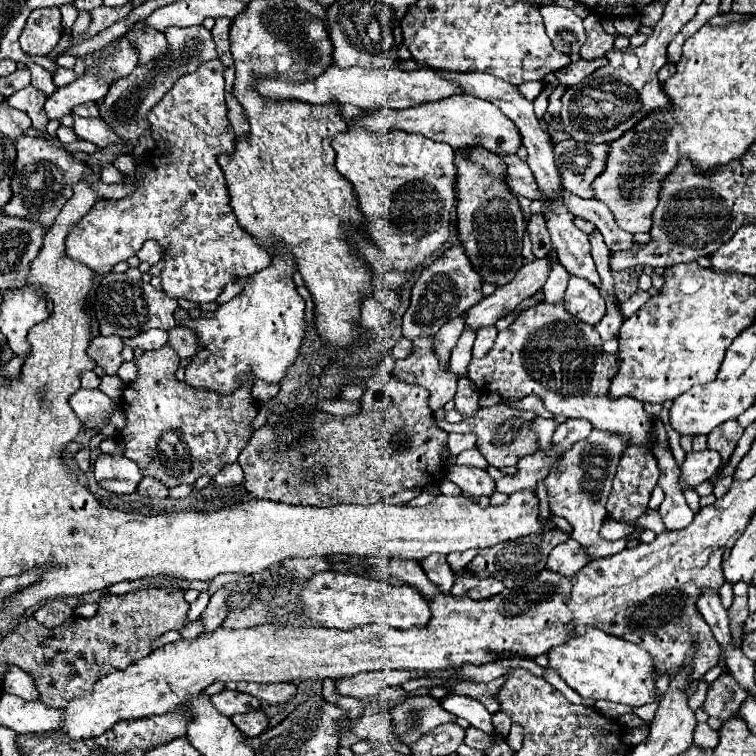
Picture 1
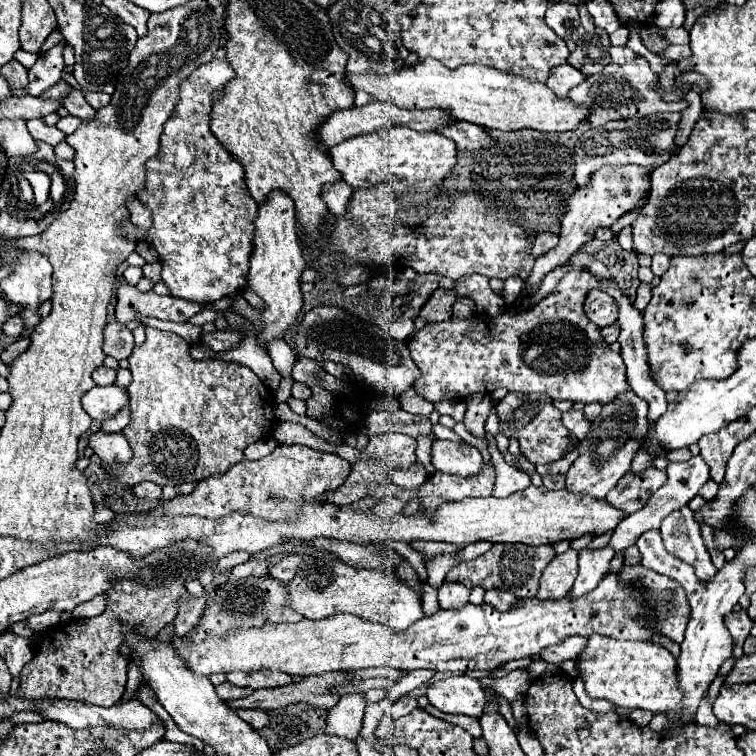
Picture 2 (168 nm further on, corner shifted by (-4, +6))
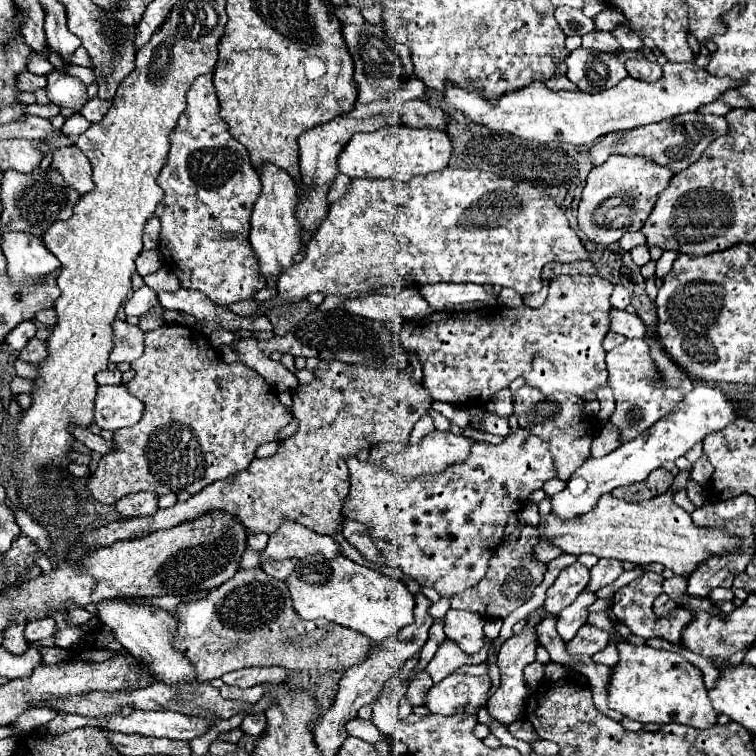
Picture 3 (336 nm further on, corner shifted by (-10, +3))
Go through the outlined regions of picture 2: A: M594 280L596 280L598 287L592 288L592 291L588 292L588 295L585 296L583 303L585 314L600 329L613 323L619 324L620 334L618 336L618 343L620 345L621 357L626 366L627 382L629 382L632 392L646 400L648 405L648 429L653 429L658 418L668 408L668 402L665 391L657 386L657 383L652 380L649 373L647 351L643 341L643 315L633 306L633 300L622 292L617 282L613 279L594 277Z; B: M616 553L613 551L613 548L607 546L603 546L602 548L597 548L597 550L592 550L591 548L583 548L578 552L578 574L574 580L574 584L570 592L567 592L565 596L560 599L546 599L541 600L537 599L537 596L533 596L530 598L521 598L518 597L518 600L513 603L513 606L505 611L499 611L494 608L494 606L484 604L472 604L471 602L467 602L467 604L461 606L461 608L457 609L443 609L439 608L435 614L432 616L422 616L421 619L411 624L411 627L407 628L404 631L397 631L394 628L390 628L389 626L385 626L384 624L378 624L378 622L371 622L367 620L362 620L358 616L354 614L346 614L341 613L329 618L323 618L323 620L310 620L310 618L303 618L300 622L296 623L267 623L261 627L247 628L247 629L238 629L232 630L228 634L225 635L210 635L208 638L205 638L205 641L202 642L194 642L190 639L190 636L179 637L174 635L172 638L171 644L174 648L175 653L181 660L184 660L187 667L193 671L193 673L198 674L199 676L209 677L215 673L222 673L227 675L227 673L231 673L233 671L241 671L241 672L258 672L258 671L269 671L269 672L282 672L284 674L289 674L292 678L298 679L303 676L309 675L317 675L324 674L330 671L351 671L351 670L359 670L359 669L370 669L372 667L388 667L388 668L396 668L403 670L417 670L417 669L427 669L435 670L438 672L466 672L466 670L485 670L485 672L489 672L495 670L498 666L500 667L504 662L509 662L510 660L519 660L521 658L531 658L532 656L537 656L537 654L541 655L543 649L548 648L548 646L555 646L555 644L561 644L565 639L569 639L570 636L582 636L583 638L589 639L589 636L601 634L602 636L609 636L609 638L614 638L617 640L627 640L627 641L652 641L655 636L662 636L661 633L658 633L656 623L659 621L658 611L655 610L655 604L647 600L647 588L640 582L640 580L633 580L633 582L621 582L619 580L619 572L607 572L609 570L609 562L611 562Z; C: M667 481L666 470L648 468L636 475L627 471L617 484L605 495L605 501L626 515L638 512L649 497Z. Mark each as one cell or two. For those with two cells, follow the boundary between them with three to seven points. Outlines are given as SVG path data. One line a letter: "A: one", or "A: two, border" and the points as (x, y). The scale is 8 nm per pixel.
A: two, border (597, 287), (614, 299), (617, 307), (616, 322)
B: two, border (606, 571), (591, 591), (575, 596), (569, 594)
C: one

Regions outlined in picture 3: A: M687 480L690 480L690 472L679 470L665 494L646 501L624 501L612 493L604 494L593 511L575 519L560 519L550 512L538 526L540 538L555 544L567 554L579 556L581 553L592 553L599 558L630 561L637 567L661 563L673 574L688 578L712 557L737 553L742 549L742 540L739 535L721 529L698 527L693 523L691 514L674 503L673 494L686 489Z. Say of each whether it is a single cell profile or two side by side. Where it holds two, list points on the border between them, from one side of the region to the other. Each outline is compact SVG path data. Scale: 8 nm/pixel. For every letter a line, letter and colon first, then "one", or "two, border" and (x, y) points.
A: one

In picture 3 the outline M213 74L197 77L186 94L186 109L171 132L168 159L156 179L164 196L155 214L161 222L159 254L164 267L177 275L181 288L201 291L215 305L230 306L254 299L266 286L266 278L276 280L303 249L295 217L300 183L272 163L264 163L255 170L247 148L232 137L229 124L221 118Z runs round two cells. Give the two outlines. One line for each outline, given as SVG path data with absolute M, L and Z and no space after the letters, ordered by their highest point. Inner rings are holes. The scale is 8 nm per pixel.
M213 74L197 77L186 94L186 109L171 132L168 159L156 179L164 196L155 214L161 222L159 254L164 267L177 275L181 288L201 291L215 305L230 306L254 299L266 286L266 278L261 275L257 256L249 241L250 215L261 193L261 180L247 148L232 137L229 124L221 118Z
M264 163L256 171L261 180L261 193L250 215L249 241L257 256L261 275L264 278L270 277L276 280L284 268L294 263L293 256L303 249L300 225L295 217L300 183L293 180L287 171L272 163Z

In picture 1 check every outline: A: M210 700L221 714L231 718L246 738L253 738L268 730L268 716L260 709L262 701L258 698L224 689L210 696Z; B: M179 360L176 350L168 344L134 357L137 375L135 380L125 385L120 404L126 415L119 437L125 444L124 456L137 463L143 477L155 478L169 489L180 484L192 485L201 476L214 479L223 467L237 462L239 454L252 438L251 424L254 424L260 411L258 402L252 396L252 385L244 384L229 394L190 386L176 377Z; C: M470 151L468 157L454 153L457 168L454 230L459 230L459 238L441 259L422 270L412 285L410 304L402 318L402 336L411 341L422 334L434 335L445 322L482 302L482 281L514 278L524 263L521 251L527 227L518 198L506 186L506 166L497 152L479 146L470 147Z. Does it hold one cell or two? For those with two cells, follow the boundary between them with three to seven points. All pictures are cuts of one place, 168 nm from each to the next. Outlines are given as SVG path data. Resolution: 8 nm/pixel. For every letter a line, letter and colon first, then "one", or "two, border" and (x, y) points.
A: two, border (259, 709), (235, 713), (230, 717)
B: one
C: two, border (457, 242), (470, 259), (472, 267), (482, 280)

